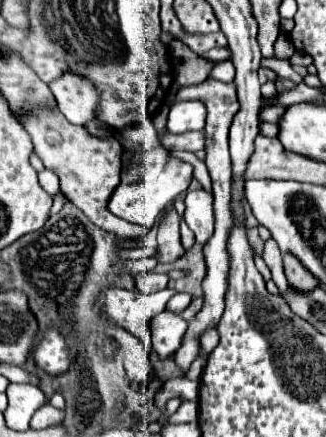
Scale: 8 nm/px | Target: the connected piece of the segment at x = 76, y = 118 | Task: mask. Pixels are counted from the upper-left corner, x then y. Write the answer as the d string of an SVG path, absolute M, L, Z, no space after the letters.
M65 73L65 77L53 81L49 87L59 103L59 111L69 123L87 125L95 117L93 107L97 107L97 93L85 77Z

